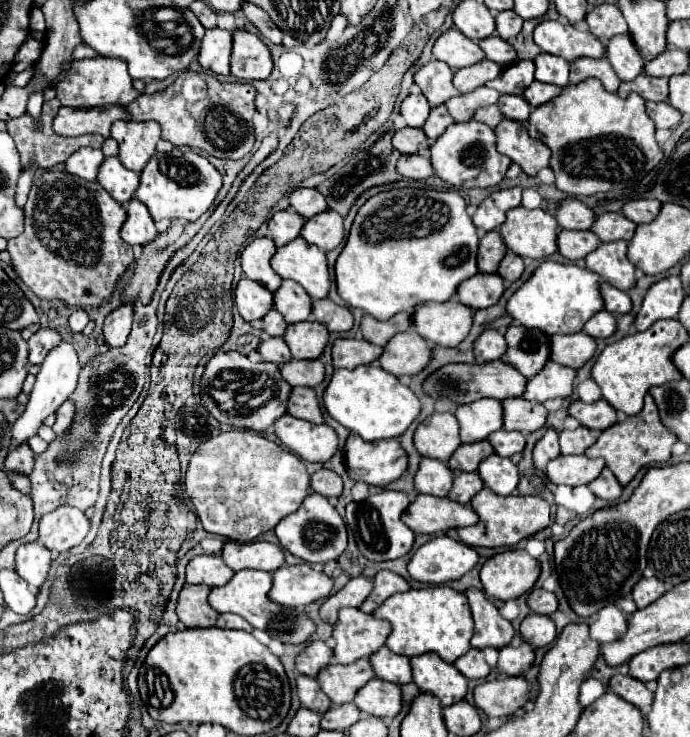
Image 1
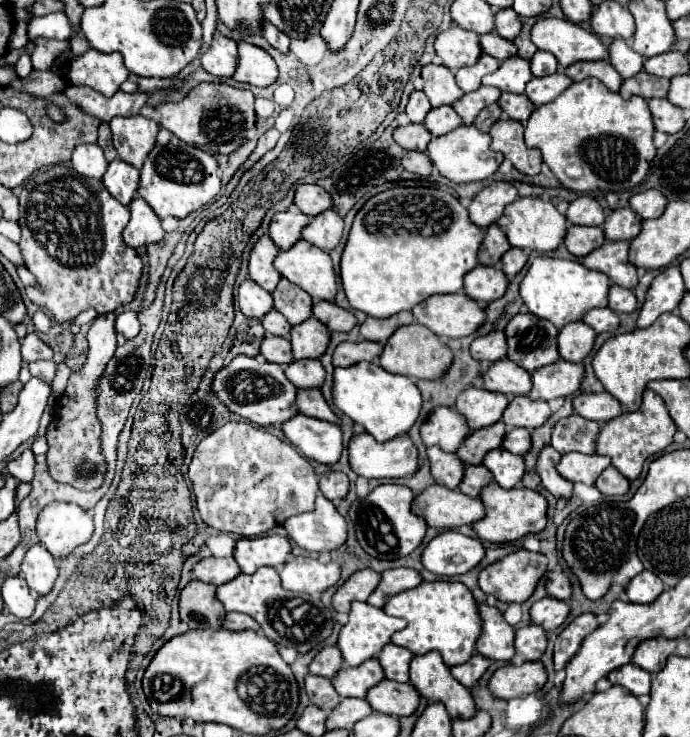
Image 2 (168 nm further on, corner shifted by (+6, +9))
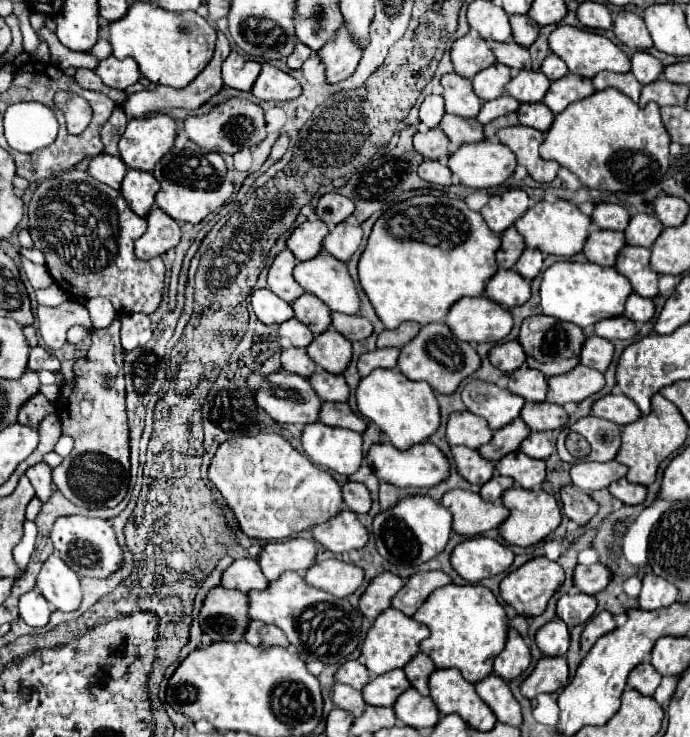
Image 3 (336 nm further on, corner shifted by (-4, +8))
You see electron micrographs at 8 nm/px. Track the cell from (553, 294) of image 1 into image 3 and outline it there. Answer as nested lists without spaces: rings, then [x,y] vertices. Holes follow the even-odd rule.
[[[558,261],[542,273],[542,313],[558,317],[560,321],[570,321],[584,331],[606,317],[616,317],[624,313],[624,303],[632,293],[630,281],[620,275],[614,267],[600,267],[594,263]]]

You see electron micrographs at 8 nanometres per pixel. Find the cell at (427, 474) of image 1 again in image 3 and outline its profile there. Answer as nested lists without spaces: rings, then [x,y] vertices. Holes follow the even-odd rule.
[[[452,447],[452,455],[454,455],[454,461],[456,461],[458,473],[474,485],[484,485],[494,475],[494,469],[496,469],[494,463],[482,459],[482,455],[474,449]]]

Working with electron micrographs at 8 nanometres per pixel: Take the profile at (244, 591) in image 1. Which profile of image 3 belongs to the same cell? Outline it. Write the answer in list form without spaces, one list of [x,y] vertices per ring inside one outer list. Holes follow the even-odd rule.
[[[294,571],[282,573],[266,591],[248,593],[248,599],[252,619],[280,627],[296,649],[308,651],[310,657],[320,659],[324,665],[342,665],[362,645],[362,613],[354,609],[348,599],[338,599],[322,589],[306,585]]]

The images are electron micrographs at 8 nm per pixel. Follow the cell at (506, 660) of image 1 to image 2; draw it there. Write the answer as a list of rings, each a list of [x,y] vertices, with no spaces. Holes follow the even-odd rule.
[[[534,624],[524,626],[516,630],[514,646],[516,652],[524,656],[524,660],[540,660],[542,652],[546,650],[546,632],[542,628],[536,628]]]

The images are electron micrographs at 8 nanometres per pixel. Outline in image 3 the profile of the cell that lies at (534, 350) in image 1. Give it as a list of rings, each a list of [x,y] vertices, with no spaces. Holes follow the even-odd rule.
[[[534,315],[534,317],[524,319],[518,341],[522,343],[526,351],[528,367],[542,371],[546,377],[554,377],[554,375],[568,373],[568,369],[574,369],[580,363],[580,351],[586,337],[588,335],[582,329],[578,329],[578,325],[570,325],[556,317]]]

